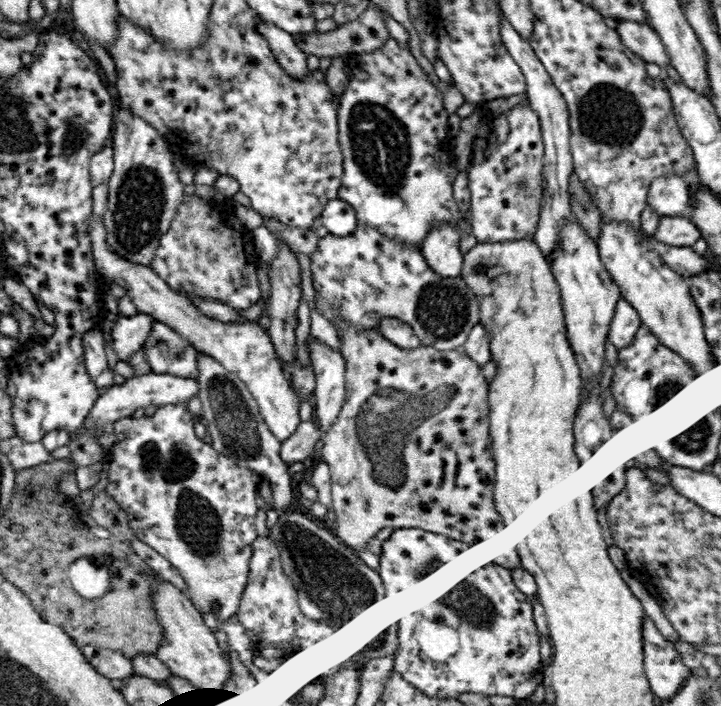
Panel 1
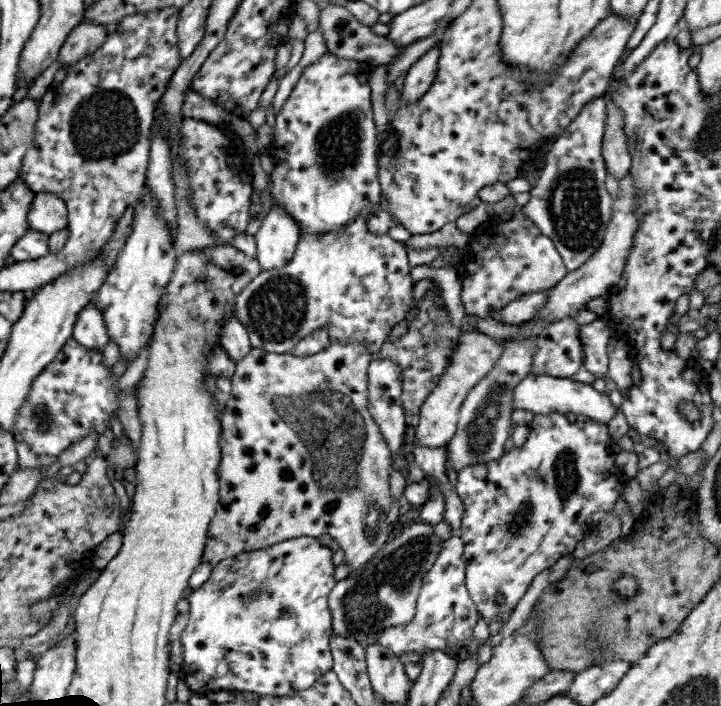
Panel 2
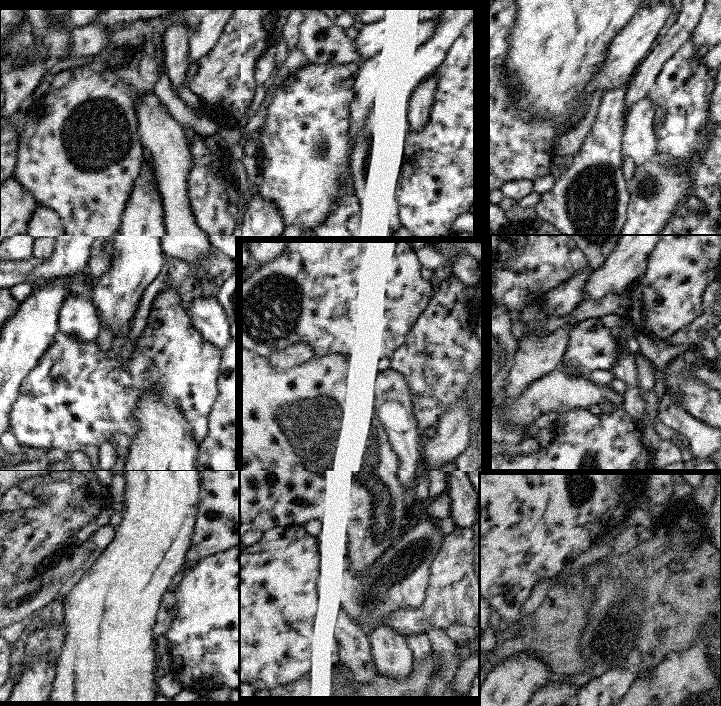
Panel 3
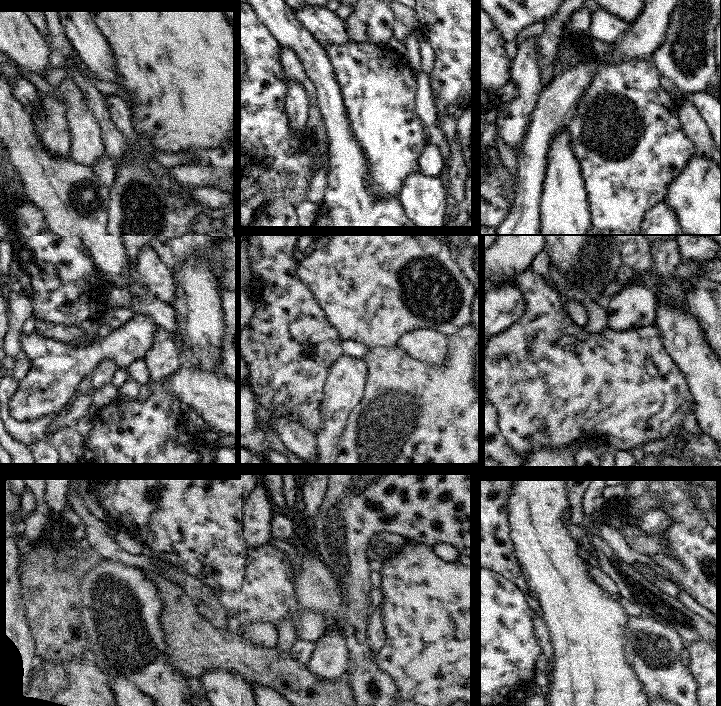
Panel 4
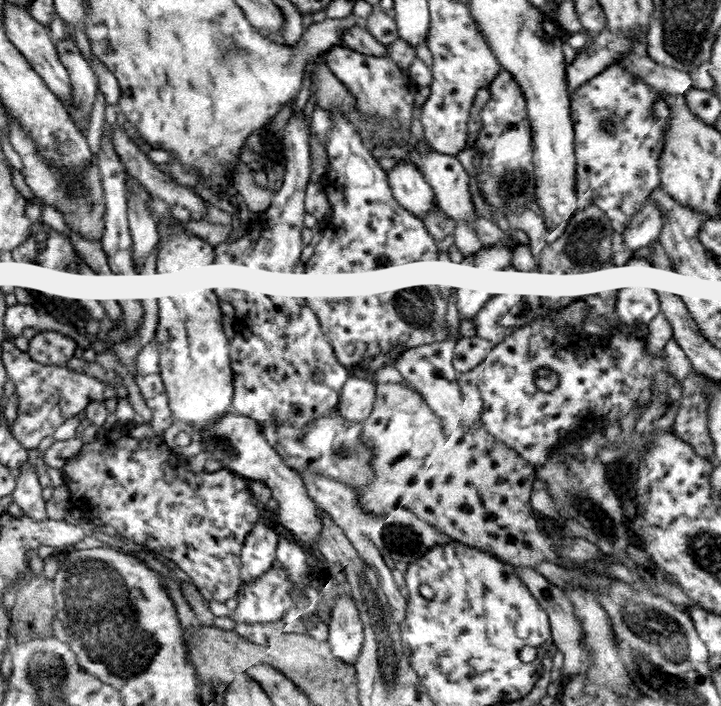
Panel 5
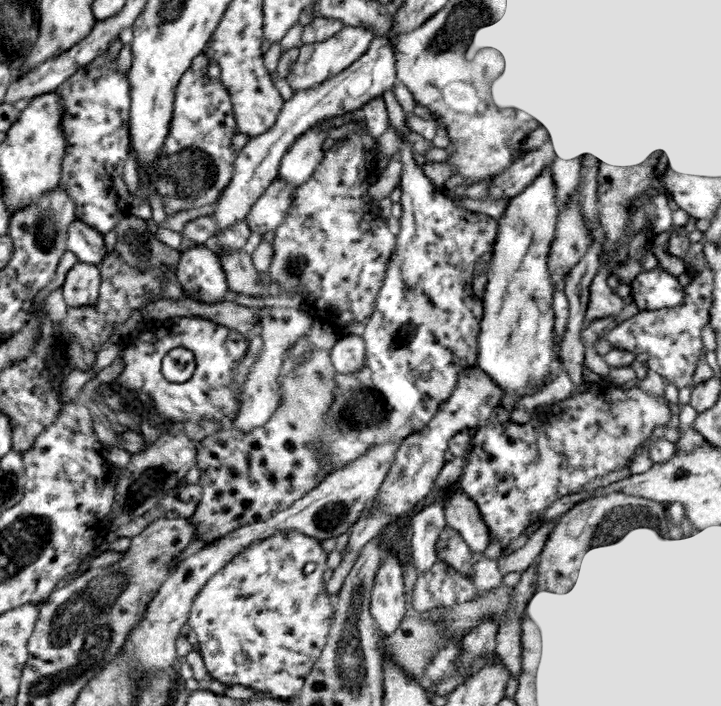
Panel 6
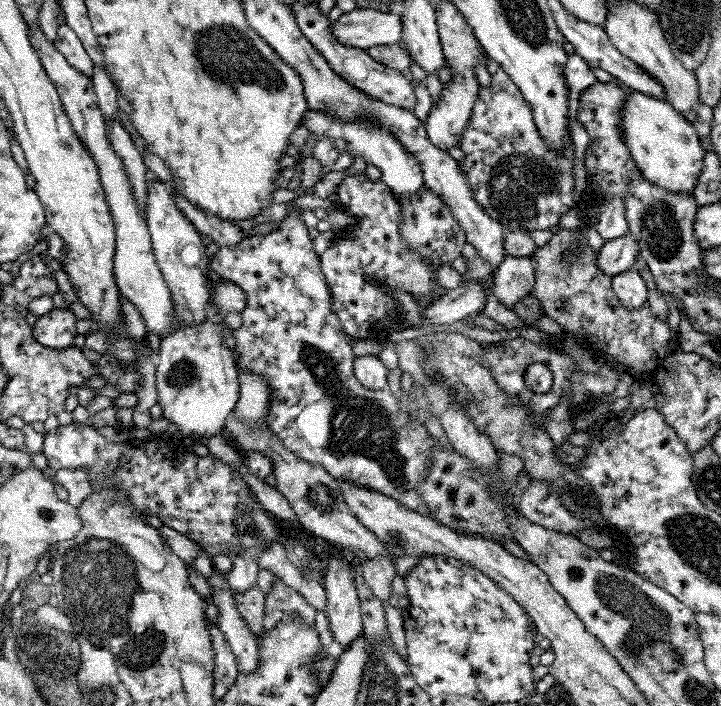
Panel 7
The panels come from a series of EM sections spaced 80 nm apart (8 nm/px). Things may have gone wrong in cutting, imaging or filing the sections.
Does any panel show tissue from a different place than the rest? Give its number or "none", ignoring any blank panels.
none

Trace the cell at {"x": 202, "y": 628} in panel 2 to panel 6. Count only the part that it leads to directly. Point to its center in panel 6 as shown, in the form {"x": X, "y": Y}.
{"x": 260, "y": 623}

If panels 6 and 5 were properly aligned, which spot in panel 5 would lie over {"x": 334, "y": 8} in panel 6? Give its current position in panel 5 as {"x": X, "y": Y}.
{"x": 359, "y": 26}

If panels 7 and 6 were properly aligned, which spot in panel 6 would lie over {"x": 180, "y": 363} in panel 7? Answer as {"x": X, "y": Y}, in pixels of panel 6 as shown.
{"x": 536, "y": 331}

